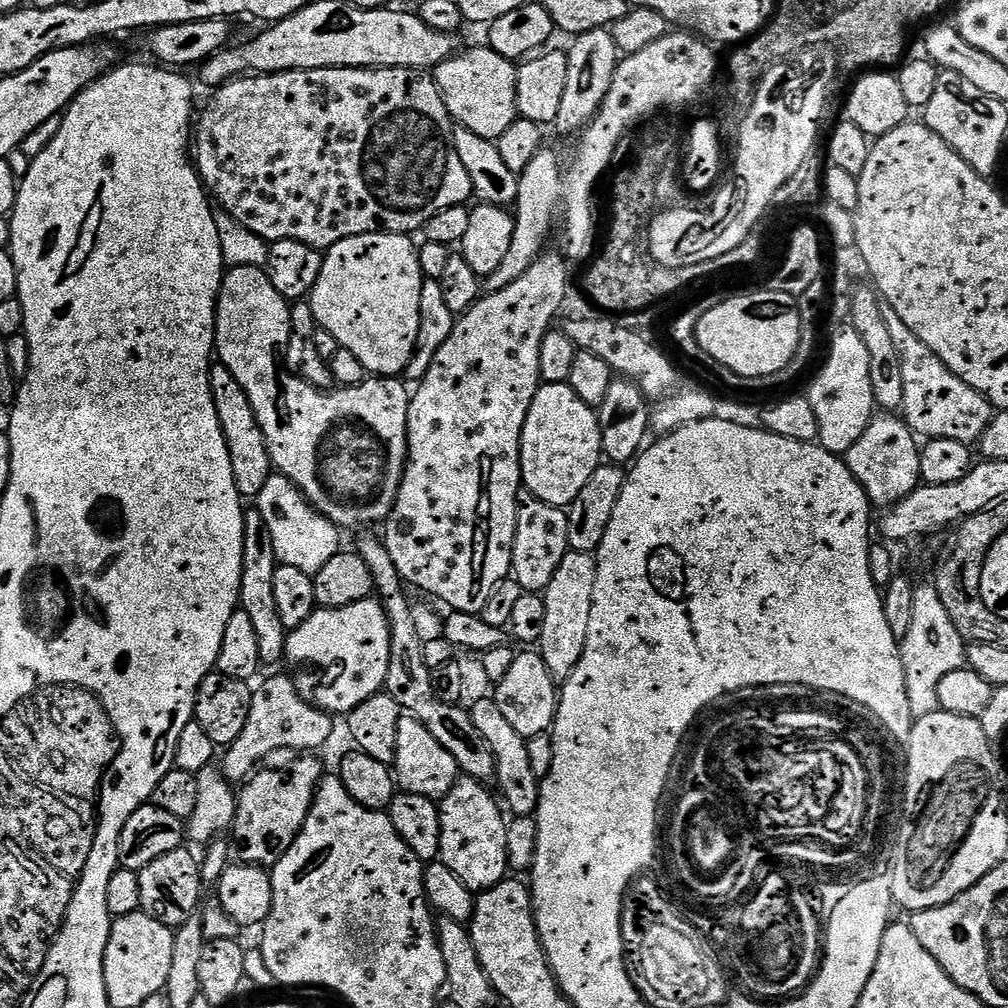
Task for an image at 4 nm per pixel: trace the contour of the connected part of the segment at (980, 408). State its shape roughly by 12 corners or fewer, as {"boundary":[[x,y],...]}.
{"boundary":[[880,301],[902,362],[902,419],[975,445],[992,403]]}

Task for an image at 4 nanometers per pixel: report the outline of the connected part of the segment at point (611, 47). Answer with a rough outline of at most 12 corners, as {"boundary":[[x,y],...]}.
{"boundary":[[606,28],[567,49],[555,127],[576,134],[610,94],[618,53]]}

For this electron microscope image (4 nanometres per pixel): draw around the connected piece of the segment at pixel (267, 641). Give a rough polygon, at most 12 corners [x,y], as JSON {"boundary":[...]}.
{"boundary":[[255,506],[244,514],[239,607],[265,665],[285,659],[274,602],[274,538]]}

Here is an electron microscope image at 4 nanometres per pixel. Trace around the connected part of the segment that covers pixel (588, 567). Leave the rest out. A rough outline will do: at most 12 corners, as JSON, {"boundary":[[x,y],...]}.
{"boundary":[[569,551],[543,592],[538,645],[552,679],[580,665],[596,558]]}

